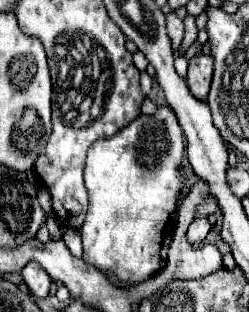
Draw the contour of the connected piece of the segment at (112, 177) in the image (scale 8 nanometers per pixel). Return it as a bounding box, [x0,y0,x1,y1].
[80,108,184,284]

